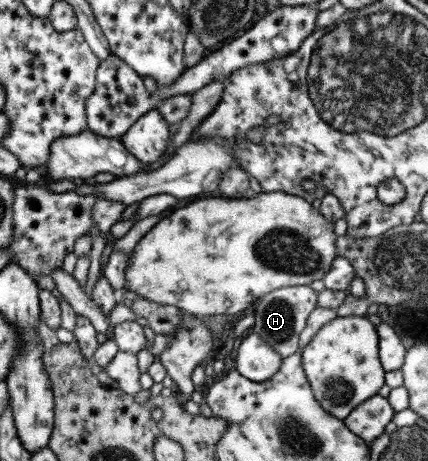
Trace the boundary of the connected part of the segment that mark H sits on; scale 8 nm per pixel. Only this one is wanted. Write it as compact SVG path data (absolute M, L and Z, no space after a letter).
M308 285L288 286L272 290L257 302L255 310L250 310L254 320L250 332L257 334L282 358L291 356L299 352L299 332L303 330L310 312L316 306L316 292L313 292Z

